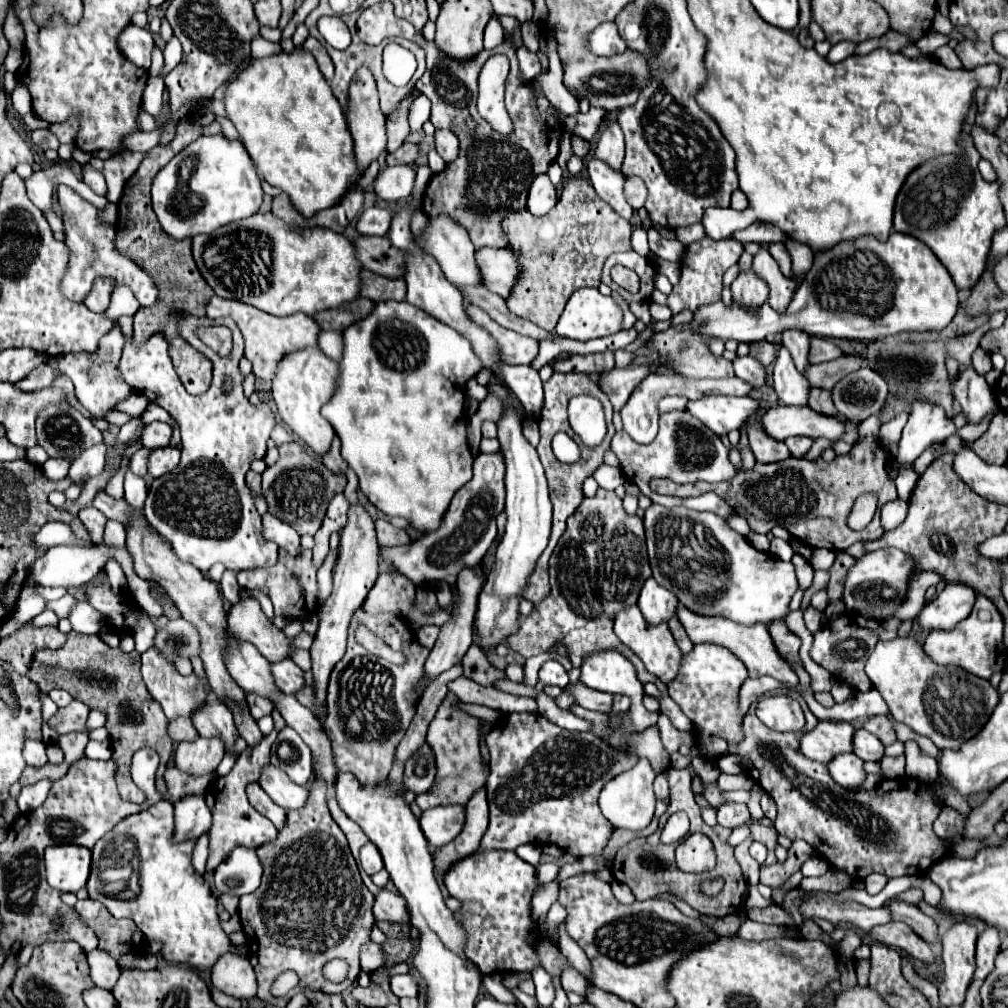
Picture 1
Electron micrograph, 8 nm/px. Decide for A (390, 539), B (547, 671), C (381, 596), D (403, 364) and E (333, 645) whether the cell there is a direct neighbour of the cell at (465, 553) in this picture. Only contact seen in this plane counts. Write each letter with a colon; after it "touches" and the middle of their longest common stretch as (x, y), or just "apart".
A: touches (398, 545)
B: apart
C: touches (405, 577)
D: touches (451, 500)
E: touches (378, 554)

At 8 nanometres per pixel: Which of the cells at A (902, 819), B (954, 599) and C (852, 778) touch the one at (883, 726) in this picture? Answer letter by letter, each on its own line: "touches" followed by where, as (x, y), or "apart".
A: apart
B: apart
C: apart

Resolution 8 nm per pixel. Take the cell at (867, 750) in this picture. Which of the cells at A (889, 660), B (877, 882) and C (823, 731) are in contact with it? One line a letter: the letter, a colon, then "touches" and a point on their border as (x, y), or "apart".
A: apart
B: apart
C: touches (852, 740)

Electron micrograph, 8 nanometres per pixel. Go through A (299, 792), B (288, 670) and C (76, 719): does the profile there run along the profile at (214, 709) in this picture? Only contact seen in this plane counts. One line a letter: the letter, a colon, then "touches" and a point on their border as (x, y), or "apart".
A: apart
B: apart
C: apart

